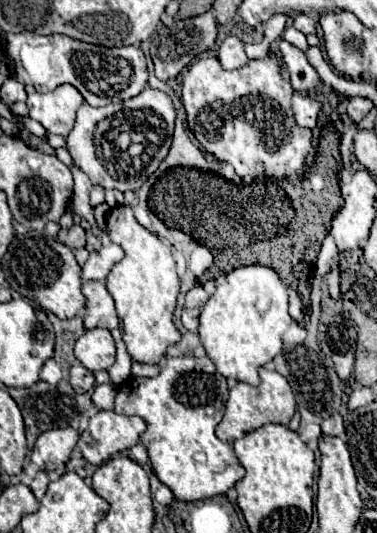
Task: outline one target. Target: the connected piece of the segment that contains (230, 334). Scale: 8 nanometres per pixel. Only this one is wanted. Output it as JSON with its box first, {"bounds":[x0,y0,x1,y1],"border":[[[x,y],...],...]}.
{"bounds":[200,265,292,385],"border":[[[250,265],[250,267],[238,267],[232,273],[228,273],[222,281],[216,285],[216,293],[208,299],[200,313],[200,341],[206,349],[206,355],[212,359],[216,369],[224,377],[232,377],[236,381],[248,383],[248,385],[260,385],[258,369],[272,361],[282,351],[282,335],[292,323],[292,317],[288,315],[288,289],[280,281],[278,273],[264,265]]]}

